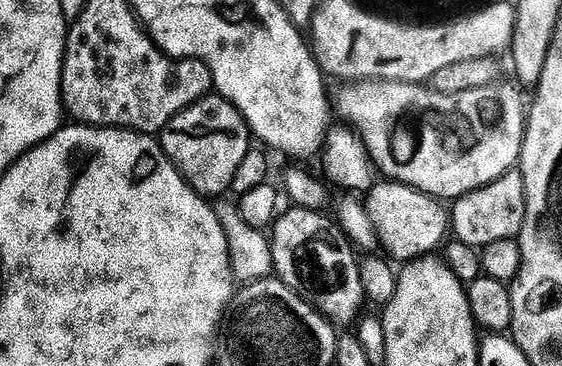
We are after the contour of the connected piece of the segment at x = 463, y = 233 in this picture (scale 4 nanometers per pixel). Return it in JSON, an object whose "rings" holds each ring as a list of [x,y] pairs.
{"rings":[[[512,169],[497,177],[497,181],[454,200],[449,211],[449,227],[456,240],[482,249],[493,245],[493,241],[515,239],[523,228],[526,208],[523,175],[518,169]]]}

